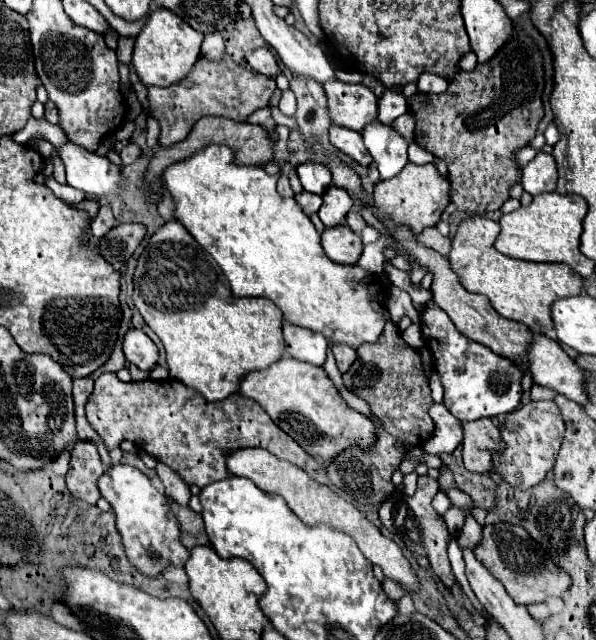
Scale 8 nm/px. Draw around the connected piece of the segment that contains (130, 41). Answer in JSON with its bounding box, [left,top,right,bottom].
[116,37,135,65]

